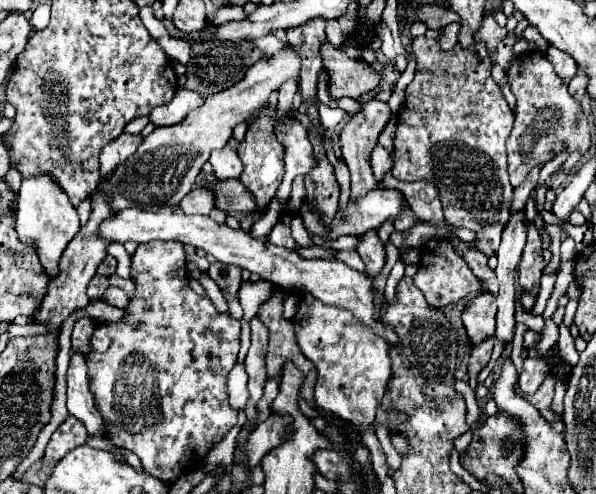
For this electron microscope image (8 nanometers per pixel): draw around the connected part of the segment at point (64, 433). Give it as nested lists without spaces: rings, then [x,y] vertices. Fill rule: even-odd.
[[[68,417],[60,427],[58,431],[52,435],[48,447],[46,447],[46,453],[42,457],[42,461],[46,465],[52,465],[56,461],[60,461],[68,451],[84,445],[88,439],[88,431],[82,429],[80,421],[76,421],[74,417]]]

